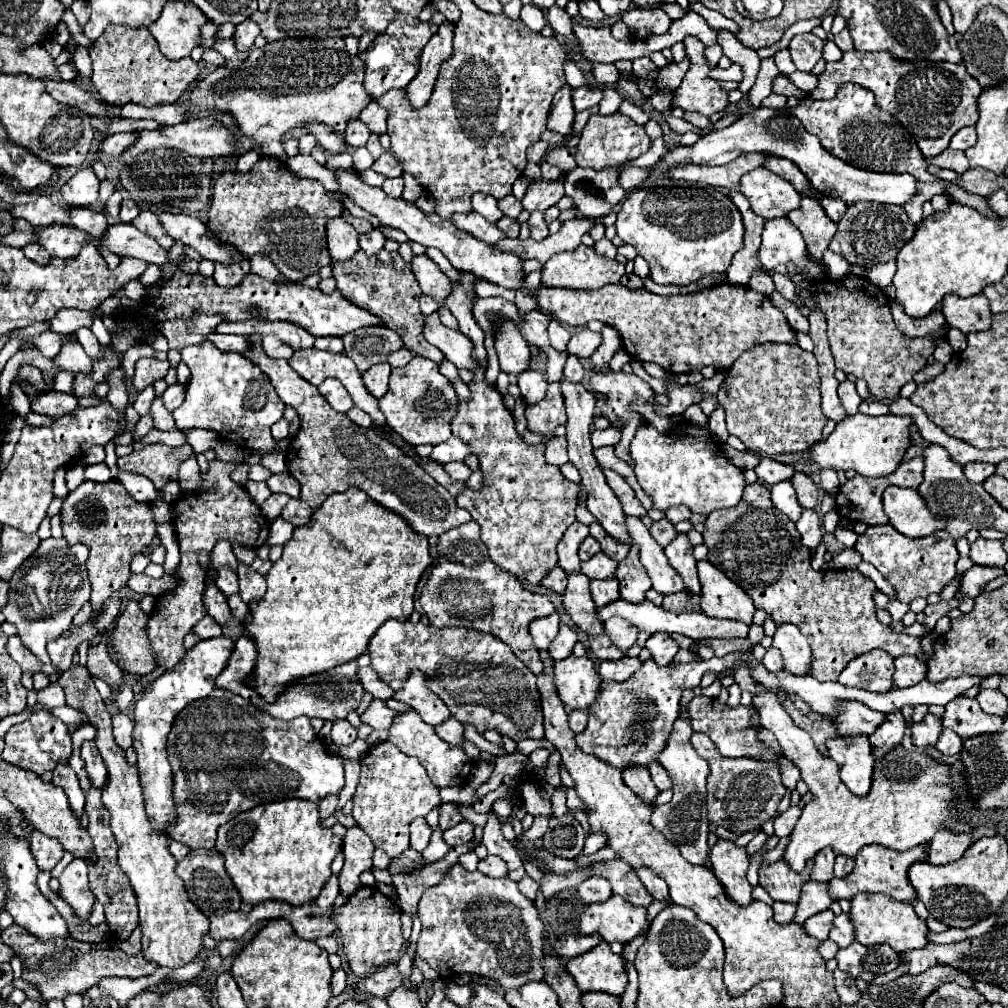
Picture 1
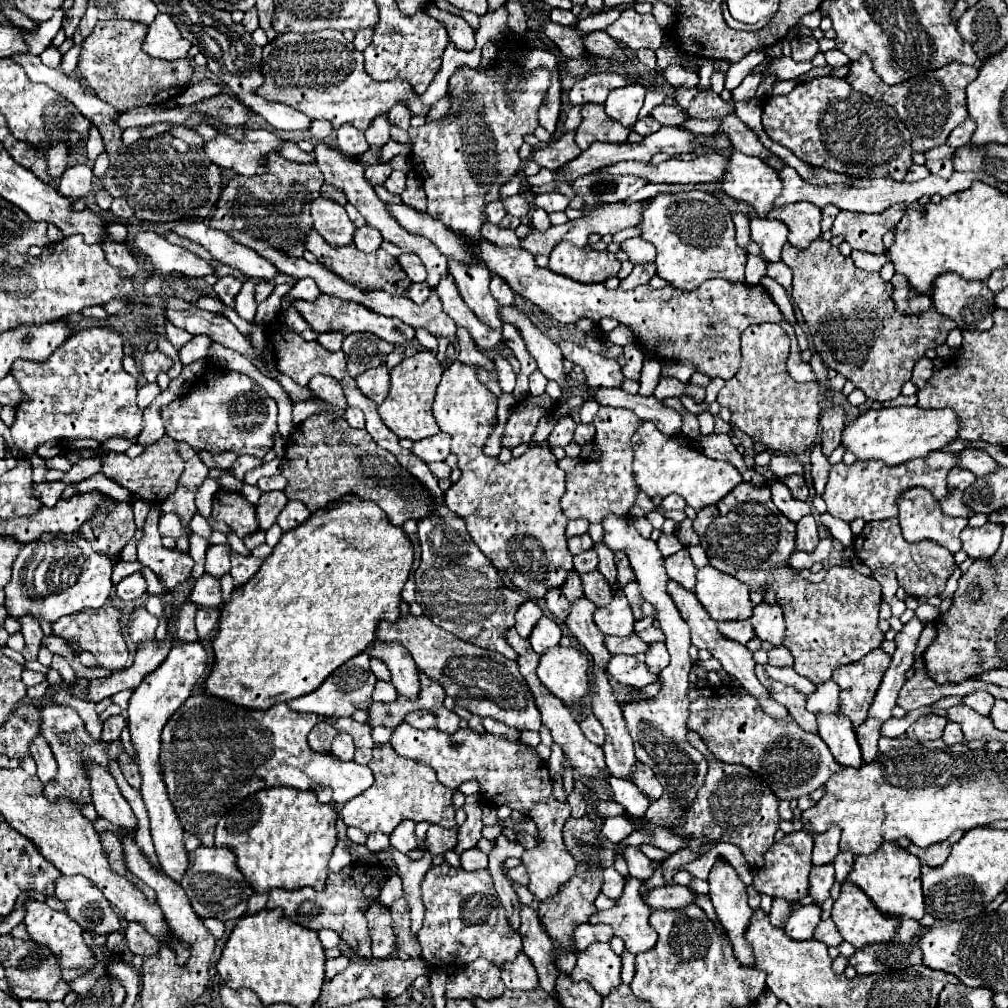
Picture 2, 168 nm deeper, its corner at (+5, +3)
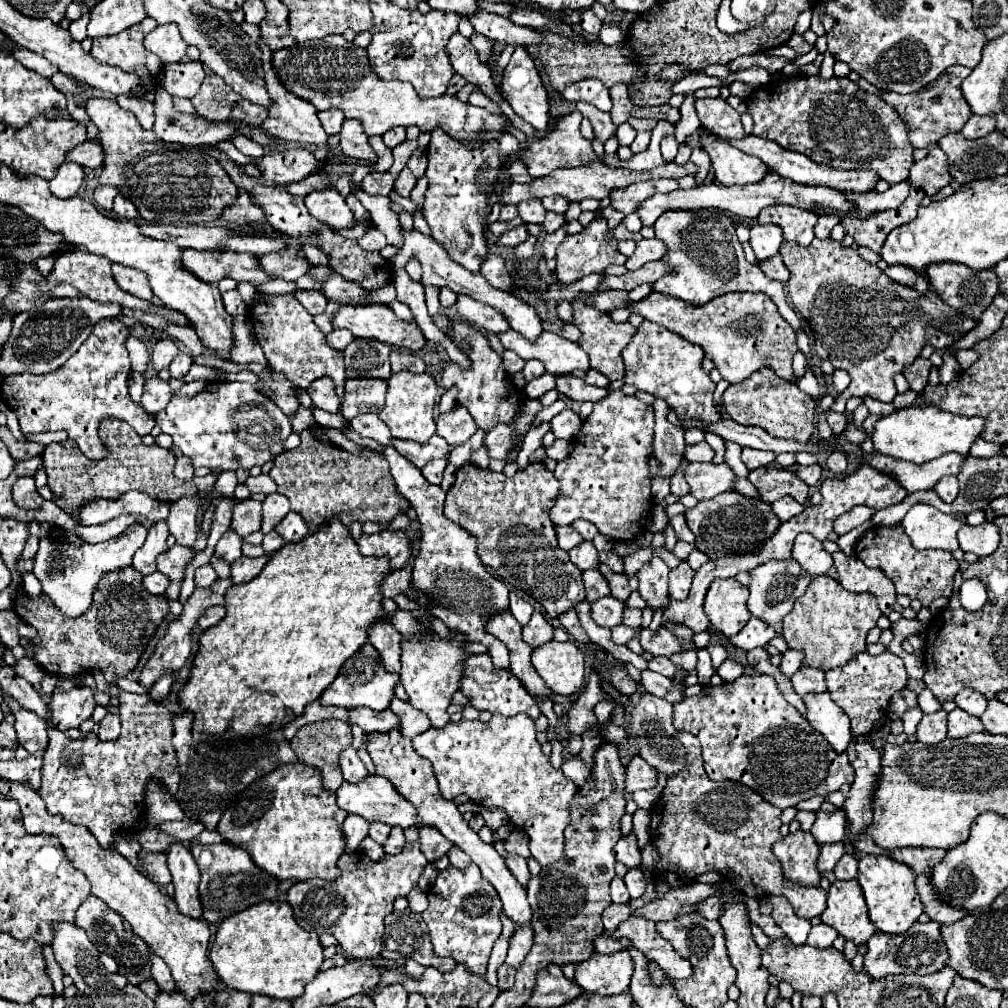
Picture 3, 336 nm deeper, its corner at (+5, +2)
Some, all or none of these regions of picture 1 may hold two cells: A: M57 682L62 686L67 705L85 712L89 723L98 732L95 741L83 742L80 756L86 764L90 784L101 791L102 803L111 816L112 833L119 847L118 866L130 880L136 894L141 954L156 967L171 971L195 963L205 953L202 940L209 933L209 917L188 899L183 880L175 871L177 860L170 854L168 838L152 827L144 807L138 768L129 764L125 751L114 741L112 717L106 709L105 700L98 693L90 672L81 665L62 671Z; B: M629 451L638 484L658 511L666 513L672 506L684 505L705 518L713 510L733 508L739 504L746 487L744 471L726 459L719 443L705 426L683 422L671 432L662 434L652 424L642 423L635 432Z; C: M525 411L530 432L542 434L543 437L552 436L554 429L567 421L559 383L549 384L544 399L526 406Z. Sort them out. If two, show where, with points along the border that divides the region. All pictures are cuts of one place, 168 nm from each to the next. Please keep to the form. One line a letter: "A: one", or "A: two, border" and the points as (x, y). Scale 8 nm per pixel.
A: two, border (95, 740), (97, 750), (107, 770), (106, 785), (102, 791)
B: one
C: one

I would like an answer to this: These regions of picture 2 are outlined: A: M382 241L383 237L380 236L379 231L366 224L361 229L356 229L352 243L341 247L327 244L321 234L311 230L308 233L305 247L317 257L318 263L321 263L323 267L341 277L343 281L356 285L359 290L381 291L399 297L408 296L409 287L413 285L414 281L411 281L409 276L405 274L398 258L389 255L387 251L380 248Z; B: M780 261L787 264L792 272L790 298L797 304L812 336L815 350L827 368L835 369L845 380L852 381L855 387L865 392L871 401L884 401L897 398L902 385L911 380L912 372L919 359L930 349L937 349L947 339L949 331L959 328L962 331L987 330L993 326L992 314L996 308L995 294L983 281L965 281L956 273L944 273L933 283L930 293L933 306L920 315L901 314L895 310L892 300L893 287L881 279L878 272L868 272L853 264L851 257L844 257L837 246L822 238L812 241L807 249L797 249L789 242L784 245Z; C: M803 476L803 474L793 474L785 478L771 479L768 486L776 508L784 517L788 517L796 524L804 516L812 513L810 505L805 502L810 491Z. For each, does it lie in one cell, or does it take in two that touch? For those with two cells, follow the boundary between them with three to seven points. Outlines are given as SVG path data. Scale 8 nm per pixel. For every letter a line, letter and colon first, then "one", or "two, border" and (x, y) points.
A: two, border (352, 241), (365, 252), (371, 252), (376, 248), (380, 248)
B: two, border (933, 305), (939, 313), (949, 316), (957, 326)
C: two, border (778, 479), (796, 498), (804, 502)

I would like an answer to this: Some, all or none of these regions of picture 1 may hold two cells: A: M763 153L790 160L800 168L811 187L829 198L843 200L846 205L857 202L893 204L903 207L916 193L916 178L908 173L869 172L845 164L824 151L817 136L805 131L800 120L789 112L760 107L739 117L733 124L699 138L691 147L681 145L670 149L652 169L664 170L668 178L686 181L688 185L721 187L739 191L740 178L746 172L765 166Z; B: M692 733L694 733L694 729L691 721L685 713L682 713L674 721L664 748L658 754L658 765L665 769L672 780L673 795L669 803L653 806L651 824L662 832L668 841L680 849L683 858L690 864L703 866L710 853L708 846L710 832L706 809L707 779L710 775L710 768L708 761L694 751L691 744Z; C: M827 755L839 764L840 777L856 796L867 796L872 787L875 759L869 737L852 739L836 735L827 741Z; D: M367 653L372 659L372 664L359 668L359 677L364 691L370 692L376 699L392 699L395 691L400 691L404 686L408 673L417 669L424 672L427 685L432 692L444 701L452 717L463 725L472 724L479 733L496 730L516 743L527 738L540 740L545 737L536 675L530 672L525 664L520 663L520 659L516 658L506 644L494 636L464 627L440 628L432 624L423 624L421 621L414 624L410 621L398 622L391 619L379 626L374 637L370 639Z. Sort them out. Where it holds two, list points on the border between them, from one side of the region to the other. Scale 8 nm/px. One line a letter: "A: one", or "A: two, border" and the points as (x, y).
A: two, border (762, 153), (748, 151), (720, 165), (704, 165), (689, 162), (674, 164), (664, 172)
B: one
C: one
D: two, border (371, 664), (375, 672), (395, 690)

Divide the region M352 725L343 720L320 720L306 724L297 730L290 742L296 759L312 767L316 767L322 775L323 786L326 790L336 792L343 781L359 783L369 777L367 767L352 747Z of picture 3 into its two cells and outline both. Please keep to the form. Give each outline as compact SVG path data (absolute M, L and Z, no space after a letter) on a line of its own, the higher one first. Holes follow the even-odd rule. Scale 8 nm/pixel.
M320 720L306 724L297 730L297 734L290 742L291 749L296 754L296 759L312 767L316 767L322 775L323 786L326 790L336 792L343 783L343 775L339 766L340 754L351 747L352 725L343 720Z
M348 747L340 754L339 766L346 782L359 783L370 776L367 767L352 747Z

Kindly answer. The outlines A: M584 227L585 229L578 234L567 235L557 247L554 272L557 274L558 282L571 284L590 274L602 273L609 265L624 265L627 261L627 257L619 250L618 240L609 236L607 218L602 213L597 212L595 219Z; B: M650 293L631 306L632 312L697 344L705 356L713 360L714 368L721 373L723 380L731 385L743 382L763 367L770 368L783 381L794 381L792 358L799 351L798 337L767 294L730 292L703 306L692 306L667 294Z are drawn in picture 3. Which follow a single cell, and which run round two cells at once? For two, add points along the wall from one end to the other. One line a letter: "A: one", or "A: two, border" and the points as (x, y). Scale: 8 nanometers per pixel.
A: one
B: one

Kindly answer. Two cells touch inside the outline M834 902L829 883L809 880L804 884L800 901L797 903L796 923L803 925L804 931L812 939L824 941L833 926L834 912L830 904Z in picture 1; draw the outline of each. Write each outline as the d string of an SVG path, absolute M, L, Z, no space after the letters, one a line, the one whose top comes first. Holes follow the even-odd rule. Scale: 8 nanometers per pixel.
M809 880L804 884L800 901L797 903L796 923L803 925L804 921L818 912L829 910L832 902L834 902L834 898L832 898L829 883Z
M830 909L818 912L818 914L804 921L804 931L806 931L806 934L812 937L812 939L819 941L827 940L828 933L830 933L830 929L832 929L833 926L834 915L834 912Z

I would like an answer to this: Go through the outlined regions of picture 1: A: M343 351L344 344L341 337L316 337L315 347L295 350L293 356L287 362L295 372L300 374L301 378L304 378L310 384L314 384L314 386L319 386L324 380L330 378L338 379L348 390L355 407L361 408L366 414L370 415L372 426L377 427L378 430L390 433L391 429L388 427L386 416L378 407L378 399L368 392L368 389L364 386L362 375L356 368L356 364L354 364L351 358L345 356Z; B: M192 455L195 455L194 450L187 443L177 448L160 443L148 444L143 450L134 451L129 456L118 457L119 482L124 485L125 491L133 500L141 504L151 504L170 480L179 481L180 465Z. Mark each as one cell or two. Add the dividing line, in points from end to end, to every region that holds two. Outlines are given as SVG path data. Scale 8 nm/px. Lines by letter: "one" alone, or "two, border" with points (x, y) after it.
A: two, border (315, 346), (317, 349), (342, 353)
B: two, border (119, 471), (124, 470), (133, 474), (143, 475), (159, 490)

